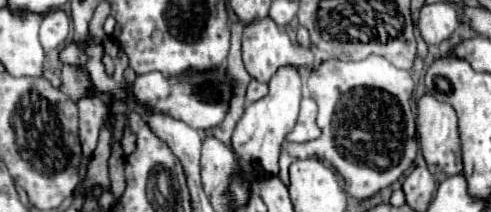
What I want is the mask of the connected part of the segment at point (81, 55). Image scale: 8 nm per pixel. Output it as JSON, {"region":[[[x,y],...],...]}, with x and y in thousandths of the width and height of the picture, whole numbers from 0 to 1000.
{"region":[[[143,198],[143,208],[134,208],[134,217],[122,236],[122,292],[126,292],[126,302],[159,311],[163,330],[175,340],[179,264],[175,264],[175,245],[171,245],[155,198]]]}

